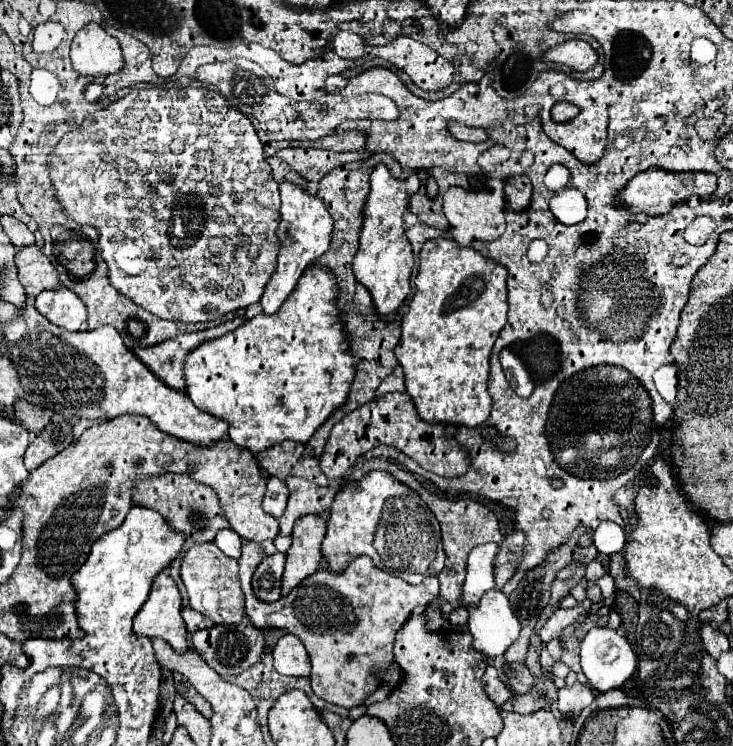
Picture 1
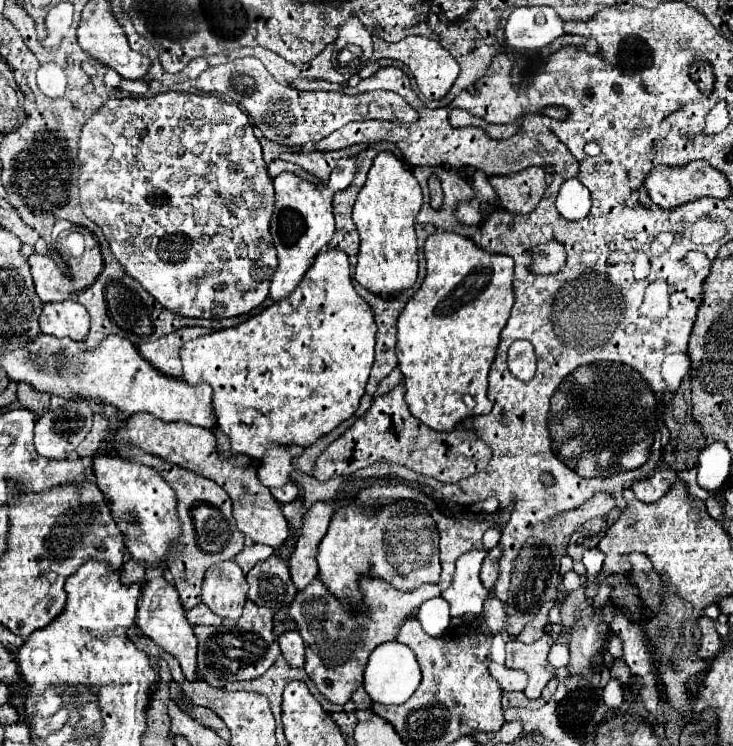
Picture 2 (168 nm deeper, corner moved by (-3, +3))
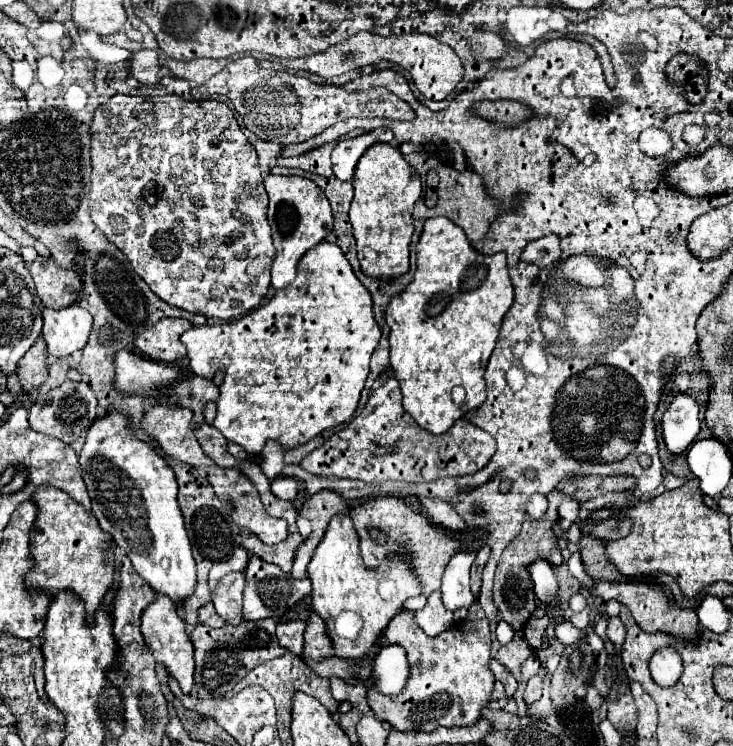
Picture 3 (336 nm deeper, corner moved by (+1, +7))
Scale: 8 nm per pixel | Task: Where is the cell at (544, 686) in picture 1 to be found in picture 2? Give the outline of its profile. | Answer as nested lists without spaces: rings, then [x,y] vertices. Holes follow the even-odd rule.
[[[504,693],[502,695],[502,707],[508,709],[508,707],[526,707],[526,709],[538,709],[544,705],[544,699],[526,699],[524,693]]]

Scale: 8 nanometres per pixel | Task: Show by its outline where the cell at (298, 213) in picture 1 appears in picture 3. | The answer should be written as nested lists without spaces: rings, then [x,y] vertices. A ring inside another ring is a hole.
[[[266,175],[264,187],[268,193],[268,221],[272,227],[276,259],[272,263],[272,287],[284,289],[296,277],[296,265],[300,257],[324,241],[324,237],[334,227],[334,217],[326,195],[320,191],[316,183],[302,177],[284,177],[284,175]]]

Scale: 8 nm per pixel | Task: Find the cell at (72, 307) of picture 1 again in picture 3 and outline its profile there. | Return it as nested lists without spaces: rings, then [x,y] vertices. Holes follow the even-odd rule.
[[[78,303],[64,309],[44,309],[44,339],[48,353],[54,357],[68,357],[84,349],[92,329],[92,315]]]

